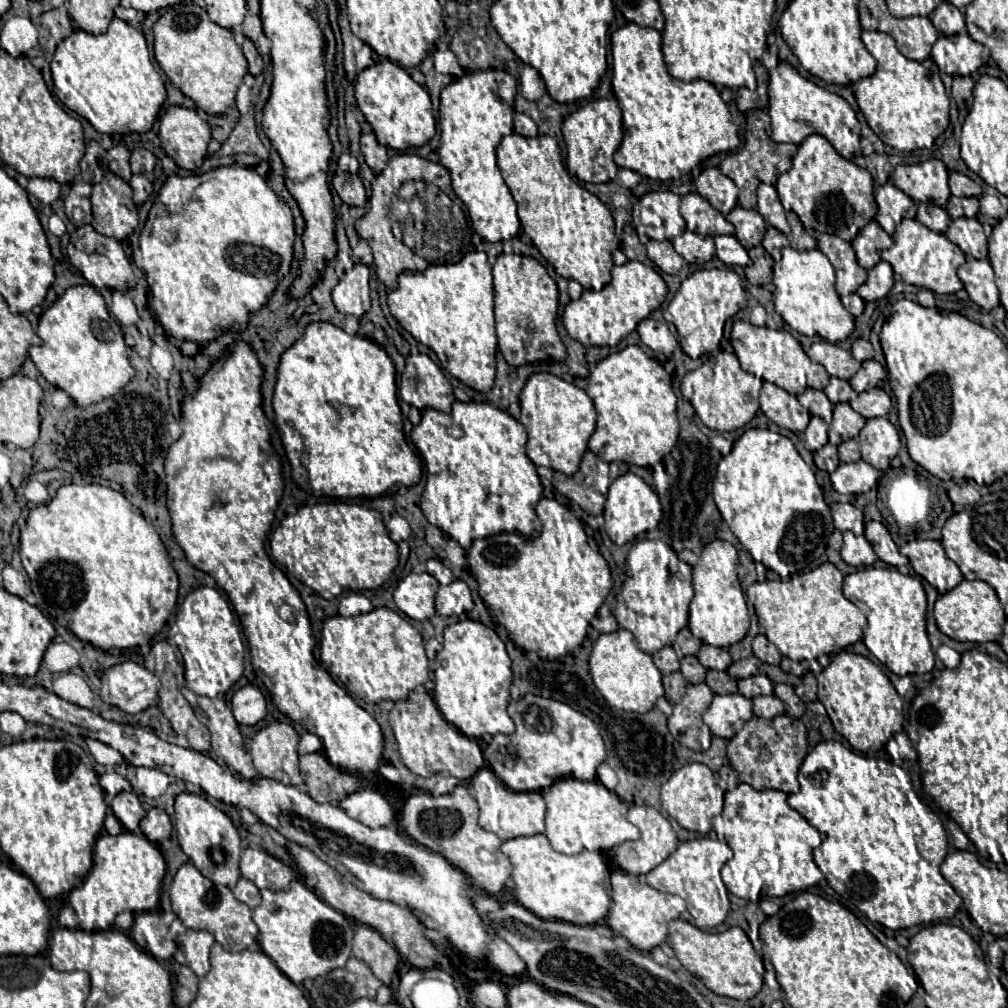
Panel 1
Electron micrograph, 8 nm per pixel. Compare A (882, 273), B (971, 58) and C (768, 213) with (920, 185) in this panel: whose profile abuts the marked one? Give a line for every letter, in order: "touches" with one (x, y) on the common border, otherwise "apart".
A: apart
B: apart
C: apart

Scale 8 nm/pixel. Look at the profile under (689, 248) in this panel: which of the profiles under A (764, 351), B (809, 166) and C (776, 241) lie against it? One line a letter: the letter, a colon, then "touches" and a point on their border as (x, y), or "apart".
A: apart
B: apart
C: apart

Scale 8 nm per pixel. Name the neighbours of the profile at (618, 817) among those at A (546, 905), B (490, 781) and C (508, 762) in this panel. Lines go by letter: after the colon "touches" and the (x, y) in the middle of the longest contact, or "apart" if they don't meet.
A: touches (560, 851)
B: touches (544, 818)
C: touches (569, 777)

